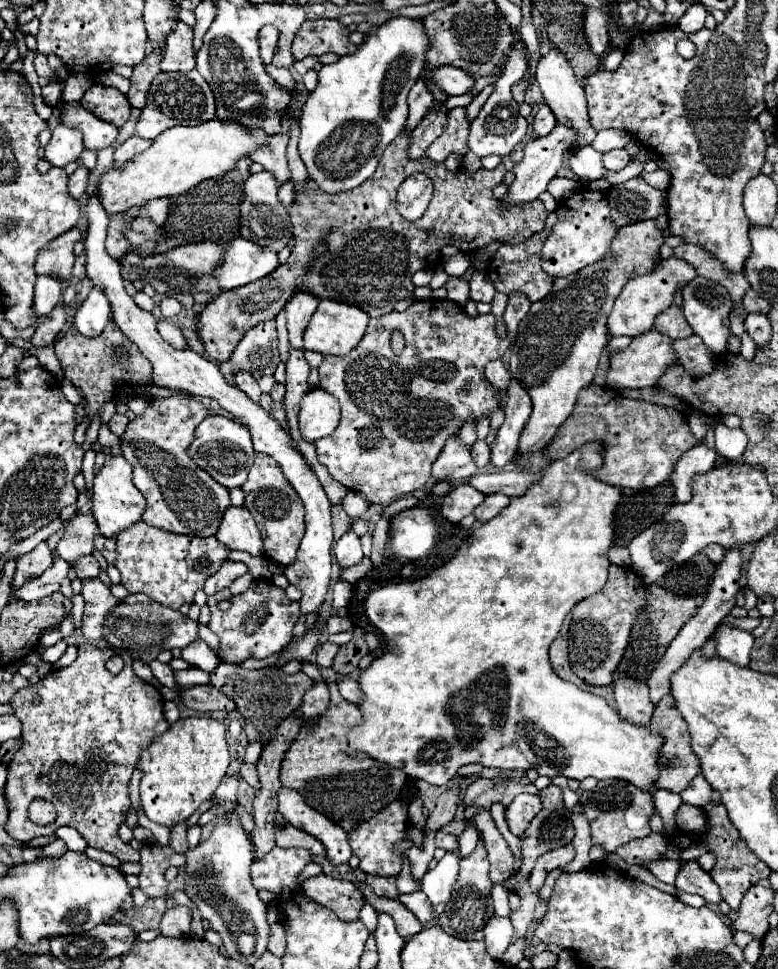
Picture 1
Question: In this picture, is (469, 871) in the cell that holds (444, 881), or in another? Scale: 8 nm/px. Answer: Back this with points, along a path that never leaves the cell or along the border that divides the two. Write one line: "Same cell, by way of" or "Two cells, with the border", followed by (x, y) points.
Two cells, with the border (437, 924), (437, 918), (444, 912), (444, 909), (446, 908), (448, 901), (452, 898), (454, 883), (458, 881), (461, 859)

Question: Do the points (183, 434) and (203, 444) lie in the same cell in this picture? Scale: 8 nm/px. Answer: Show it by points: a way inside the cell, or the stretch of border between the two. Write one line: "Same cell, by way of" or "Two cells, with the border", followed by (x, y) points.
Two cells, with the border (210, 411), (209, 415), (195, 428), (194, 440), (188, 447), (187, 454), (200, 469), (207, 471), (220, 485), (227, 487), (229, 490)

